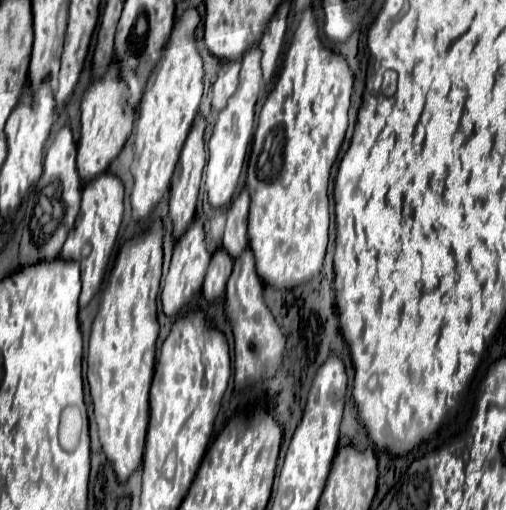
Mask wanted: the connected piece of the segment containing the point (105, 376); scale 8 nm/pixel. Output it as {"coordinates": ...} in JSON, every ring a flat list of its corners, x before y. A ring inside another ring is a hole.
{"coordinates":[[155,221,147,235,123,245,109,285,101,297,99,313,93,321,87,355,87,381,95,405,95,421,105,457,111,461,119,483,125,483,141,465,149,423,149,389,155,371,157,347,157,295,163,267,163,225]]}

